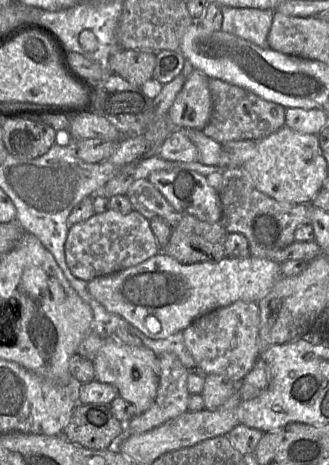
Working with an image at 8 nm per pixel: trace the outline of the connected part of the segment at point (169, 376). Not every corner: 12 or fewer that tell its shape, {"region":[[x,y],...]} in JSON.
{"region":[[172,353],[158,358],[153,404],[125,424],[111,449],[188,411],[189,370]]}

